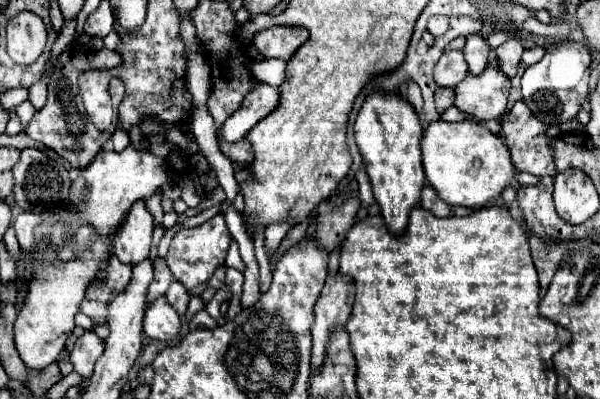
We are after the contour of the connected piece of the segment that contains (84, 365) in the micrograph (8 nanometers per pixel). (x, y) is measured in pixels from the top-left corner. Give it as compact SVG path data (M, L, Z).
M85 331L85 335L79 337L75 341L75 347L71 349L71 363L81 377L89 379L95 361L101 357L101 353L103 353L103 341L93 331Z

